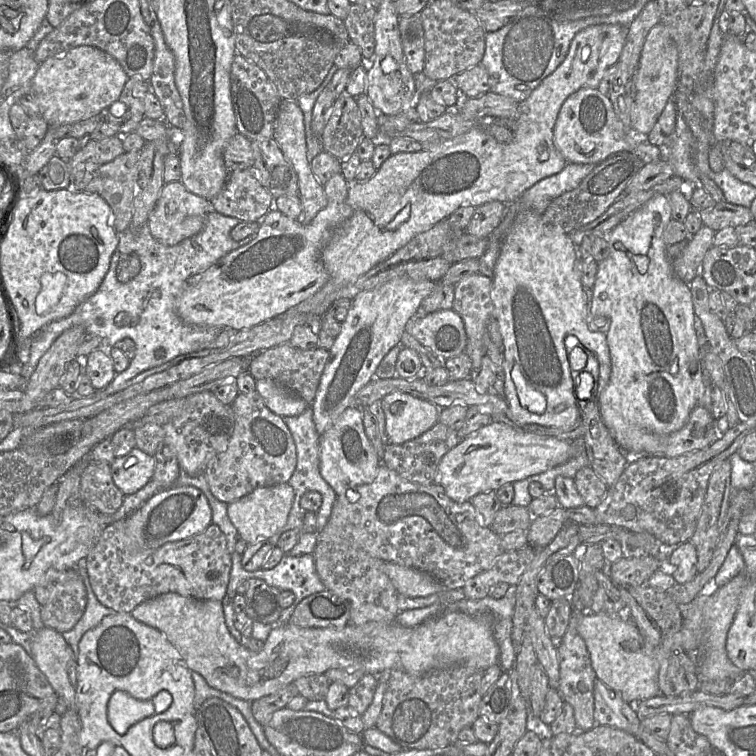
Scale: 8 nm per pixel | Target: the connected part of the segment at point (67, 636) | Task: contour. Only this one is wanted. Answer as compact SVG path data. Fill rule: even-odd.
M80 559L74 568L78 570L86 587L87 605L83 616L77 624L70 631L62 633L62 636L72 648L76 658L79 653L79 643L83 635L90 629L96 627L104 617L113 615L116 611L102 605L95 596L86 570L86 559Z

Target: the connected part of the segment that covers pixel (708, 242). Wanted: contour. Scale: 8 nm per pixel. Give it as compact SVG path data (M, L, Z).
M703 225L697 233L690 235L681 255L672 260L675 275L686 284L701 275L702 262L713 246L714 236L715 231Z

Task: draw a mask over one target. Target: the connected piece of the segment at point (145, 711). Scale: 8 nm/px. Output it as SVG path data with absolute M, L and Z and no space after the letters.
M115 691L108 702L108 722L120 735L126 734L131 726L154 714L152 700L138 700L124 691Z

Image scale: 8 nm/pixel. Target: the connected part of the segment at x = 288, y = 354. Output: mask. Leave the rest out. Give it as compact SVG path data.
M289 343L268 348L249 359L248 372L256 379L271 379L292 393L299 395L310 406L315 398L322 372L329 360L329 350L302 350Z

